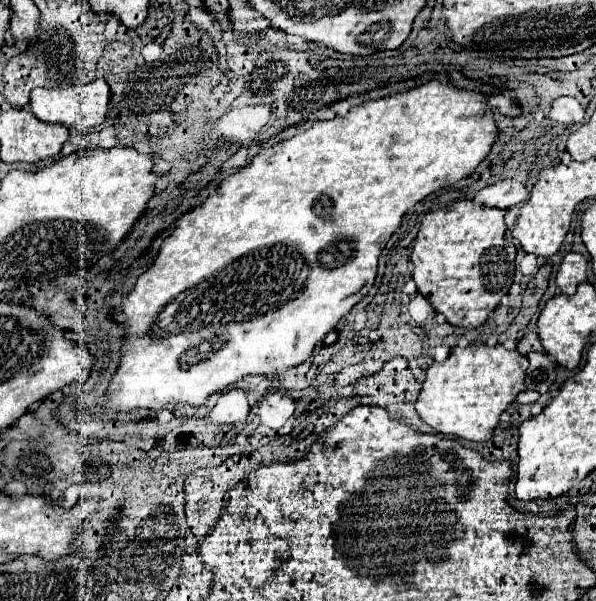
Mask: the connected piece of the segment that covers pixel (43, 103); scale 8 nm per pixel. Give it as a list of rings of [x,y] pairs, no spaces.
[[[103,78],[93,80],[91,84],[77,86],[71,84],[69,88],[35,88],[31,92],[31,112],[43,122],[55,122],[63,126],[77,126],[77,130],[87,130],[99,126],[107,116],[107,102],[109,102],[109,86]]]

